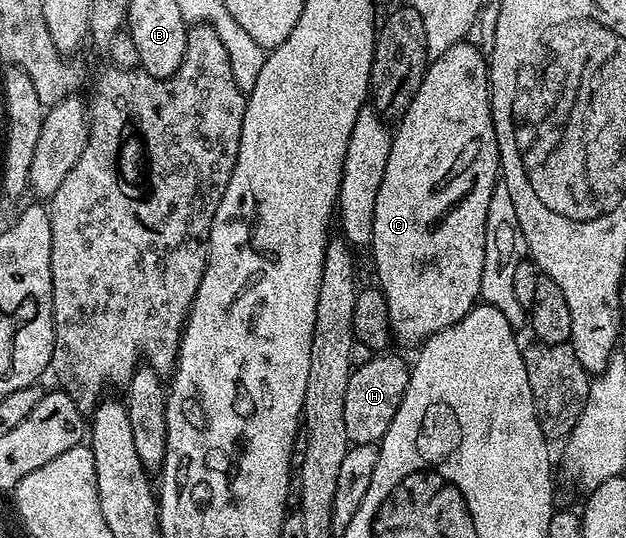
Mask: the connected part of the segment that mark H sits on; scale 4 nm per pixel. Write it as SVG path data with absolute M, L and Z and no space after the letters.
M376 354L367 364L354 368L348 379L343 419L352 444L376 444L379 440L382 442L392 430L390 427L396 415L398 418L400 414L411 367L403 358L391 354Z

